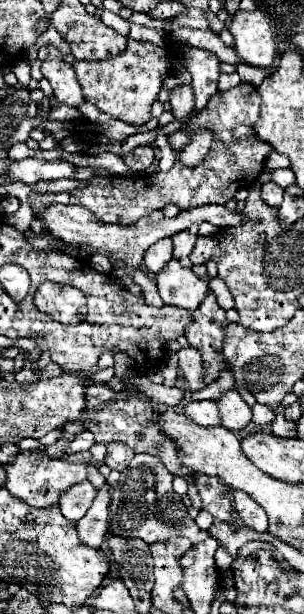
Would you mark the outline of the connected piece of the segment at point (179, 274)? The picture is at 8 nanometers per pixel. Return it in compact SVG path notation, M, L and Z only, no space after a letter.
M176 259L156 275L158 293L166 305L182 307L188 311L198 309L198 305L208 295L210 287L206 279L200 279L192 273L192 269L184 269Z

